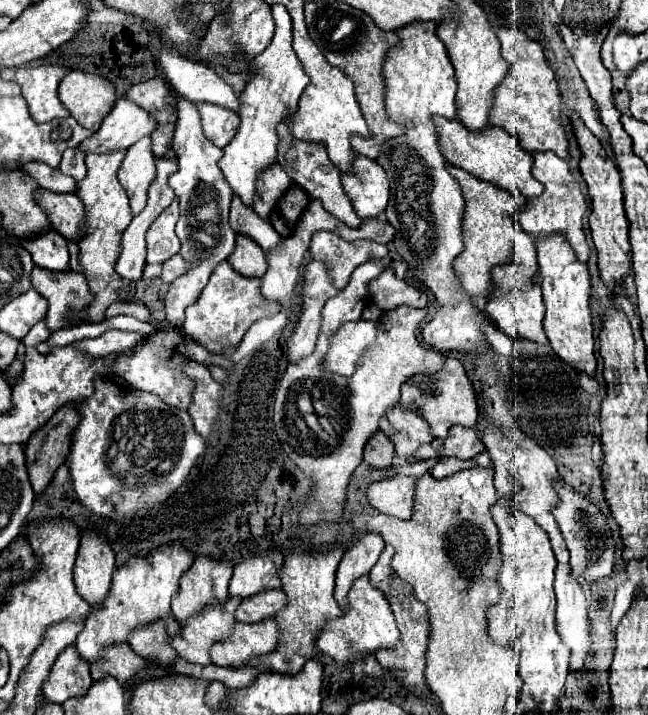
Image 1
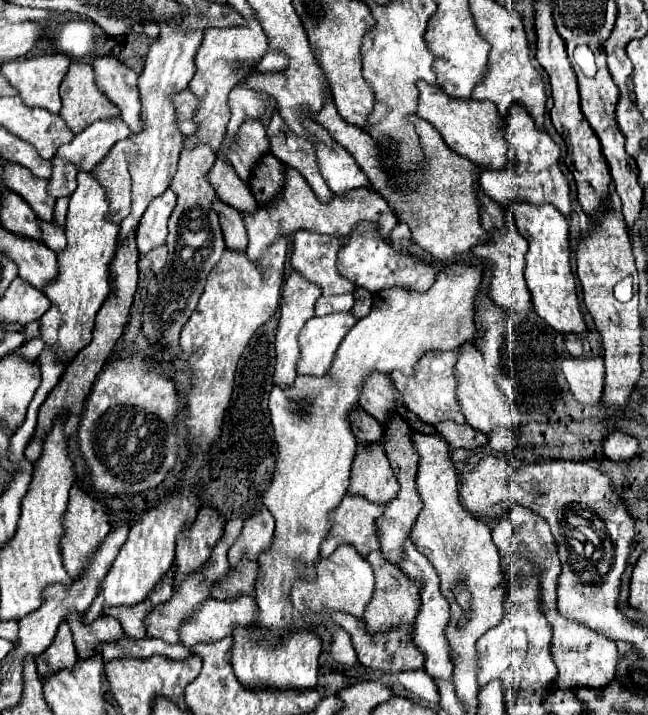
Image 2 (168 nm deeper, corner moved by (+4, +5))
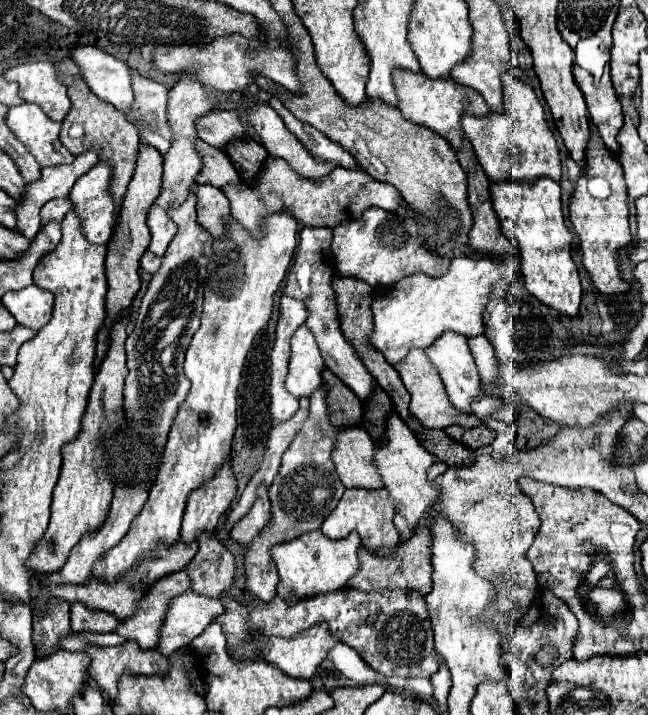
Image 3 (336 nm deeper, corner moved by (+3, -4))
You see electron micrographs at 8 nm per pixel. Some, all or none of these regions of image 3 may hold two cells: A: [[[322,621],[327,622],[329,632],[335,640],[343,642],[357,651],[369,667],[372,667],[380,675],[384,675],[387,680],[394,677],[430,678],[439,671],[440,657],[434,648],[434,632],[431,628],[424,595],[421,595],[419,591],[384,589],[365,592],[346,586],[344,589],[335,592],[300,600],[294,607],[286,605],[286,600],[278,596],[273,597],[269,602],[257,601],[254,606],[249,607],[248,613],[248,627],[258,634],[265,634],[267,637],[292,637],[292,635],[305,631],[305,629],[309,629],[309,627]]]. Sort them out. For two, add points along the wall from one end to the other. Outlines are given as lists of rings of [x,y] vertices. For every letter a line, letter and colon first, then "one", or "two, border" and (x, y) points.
A: one

